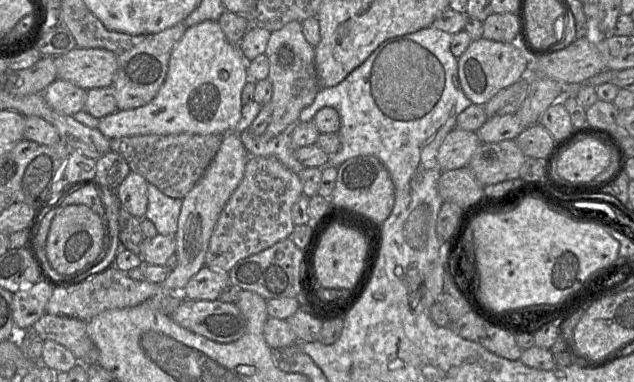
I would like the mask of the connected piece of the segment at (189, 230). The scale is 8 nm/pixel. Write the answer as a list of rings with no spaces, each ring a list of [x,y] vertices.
[[[235,132],[223,134],[221,145],[205,173],[183,199],[175,233],[177,264],[160,283],[163,294],[180,293],[188,281],[205,265],[206,252],[215,225],[231,194],[243,179],[249,157],[240,134]]]

